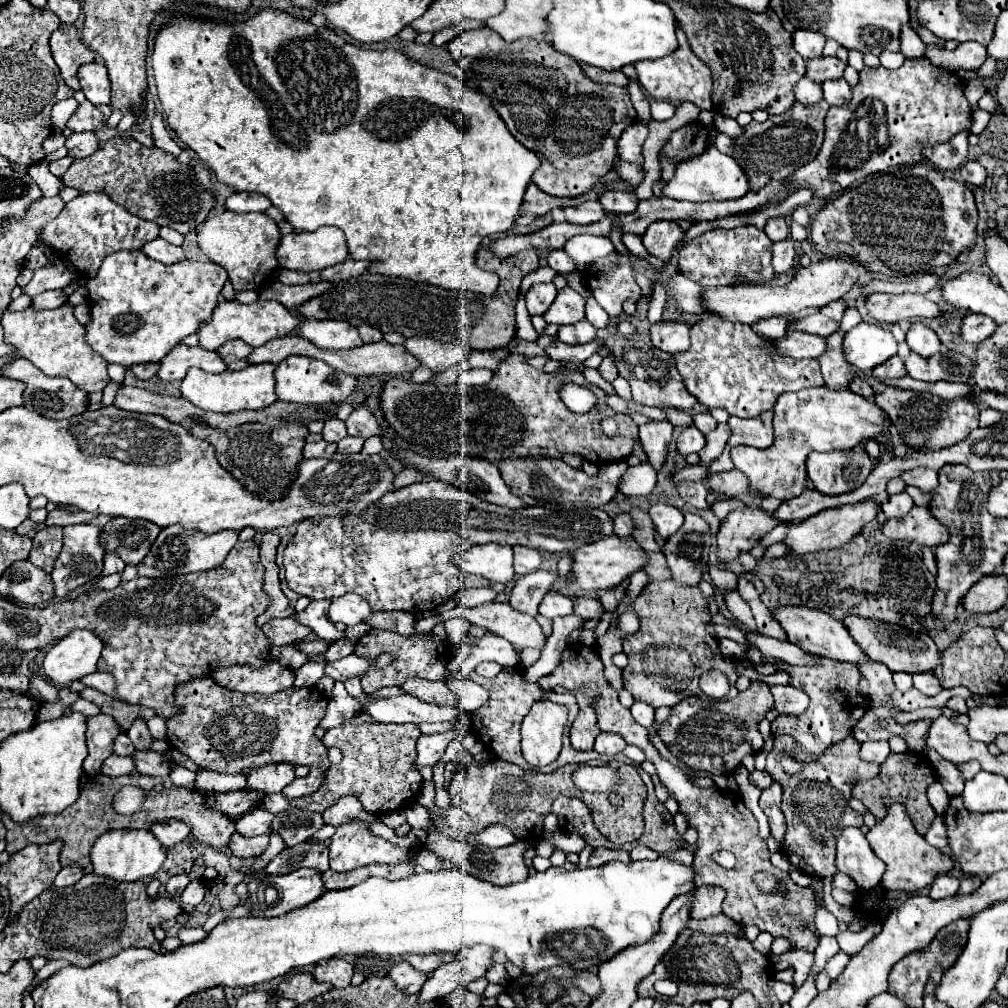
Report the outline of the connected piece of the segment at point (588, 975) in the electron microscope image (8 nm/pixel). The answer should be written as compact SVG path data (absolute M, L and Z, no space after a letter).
M588 970L576 972L576 976L574 976L574 984L576 984L576 988L580 988L582 992L586 992L588 996L596 996L596 992L600 992L598 976L592 974L592 972L588 972Z

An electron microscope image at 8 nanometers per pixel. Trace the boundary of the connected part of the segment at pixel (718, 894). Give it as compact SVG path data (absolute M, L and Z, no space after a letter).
M700 886L696 890L696 898L692 900L692 918L710 918L720 914L724 896L726 892L720 886Z

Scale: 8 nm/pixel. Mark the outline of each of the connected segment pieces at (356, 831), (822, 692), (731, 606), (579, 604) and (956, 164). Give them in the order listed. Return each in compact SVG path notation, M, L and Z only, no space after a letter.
M340 824L336 828L336 834L330 838L328 850L330 850L330 868L336 872L348 872L348 870L354 870L366 864L374 864L374 862L384 862L384 864L408 862L418 870L416 852L412 848L402 848L380 836L374 836L362 824Z
M764 658L764 662L774 664L778 670L786 670L792 678L790 684L794 688L802 688L810 696L810 706L806 708L804 714L798 714L798 716L784 714L772 722L772 732L776 736L778 734L794 736L804 728L814 726L814 722L820 718L820 752L824 752L824 748L838 742L838 738L842 740L842 726L844 726L844 738L850 736L850 728L854 726L854 722L860 720L860 716L864 716L866 708L870 706L870 702L866 702L866 698L858 694L860 674L858 674L858 668L852 668L852 664L836 664L834 660L826 660L826 658L822 658L818 666L786 666L786 664L776 664L772 658L770 660Z
M728 588L728 590L724 592L724 600L726 600L726 606L728 606L728 610L732 612L732 616L734 616L738 622L742 622L742 626L746 626L746 628L756 628L752 610L750 610L748 602L742 600L742 596L738 596L738 590L736 590L736 588Z
M580 596L574 598L574 614L580 616L582 620L600 620L604 616L604 608L596 598L588 598L588 596Z
M964 132L956 134L944 144L936 144L932 148L924 148L922 154L940 170L956 172L968 160L968 136Z

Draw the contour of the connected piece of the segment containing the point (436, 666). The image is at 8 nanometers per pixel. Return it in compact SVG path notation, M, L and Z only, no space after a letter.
M370 630L356 642L356 656L366 660L376 660L382 654L390 654L394 660L384 668L371 667L361 678L361 685L366 694L378 692L384 686L400 686L406 678L426 678L426 680L446 680L448 678L448 656L450 650L446 642L442 644L442 638L436 634L428 636L402 636L398 632L386 632L386 630Z

